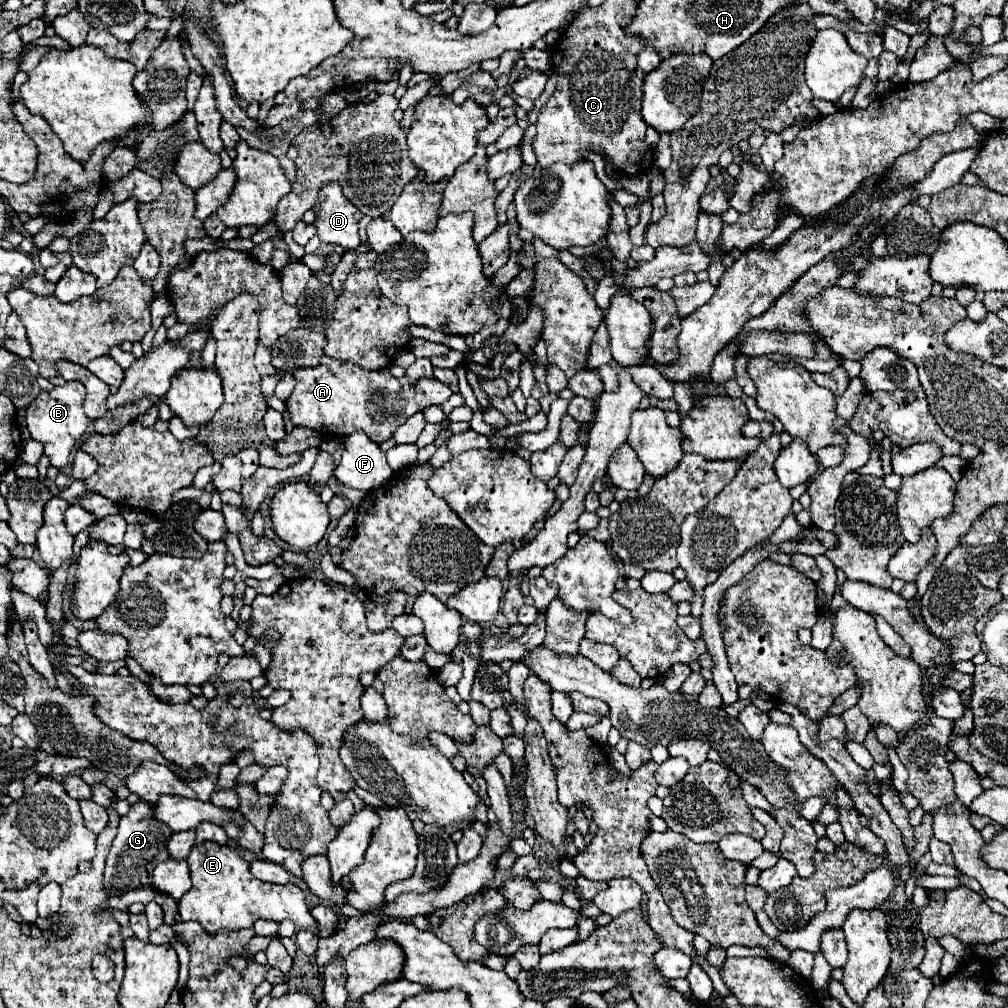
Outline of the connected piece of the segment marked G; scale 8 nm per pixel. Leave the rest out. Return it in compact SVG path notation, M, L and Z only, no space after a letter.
M139 799L131 811L127 815L121 817L119 827L117 827L117 837L113 839L109 857L107 857L107 865L105 865L105 891L109 891L109 895L123 895L127 891L133 891L139 887L139 879L143 869L147 867L147 863L167 847L169 837L173 835L171 827L167 827L163 821L155 819L155 803L143 801Z

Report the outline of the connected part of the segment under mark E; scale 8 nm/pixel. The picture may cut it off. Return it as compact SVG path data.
M205 841L203 845L191 849L187 863L191 869L193 887L179 901L177 923L197 921L207 933L217 933L221 929L247 929L253 927L257 919L277 923L283 919L291 919L297 929L317 927L317 921L313 919L305 903L305 895L297 885L275 885L255 879L249 863L229 845Z

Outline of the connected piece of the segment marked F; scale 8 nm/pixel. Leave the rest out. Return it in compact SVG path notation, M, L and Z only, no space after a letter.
M355 431L345 439L345 451L335 477L351 489L373 491L389 481L393 469L387 463L385 451L373 443L365 431Z

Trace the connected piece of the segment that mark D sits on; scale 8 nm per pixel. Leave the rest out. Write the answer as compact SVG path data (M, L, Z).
M327 183L319 191L313 213L317 215L313 225L323 243L341 245L347 251L359 247L359 221L363 219L363 213L343 197L339 183Z

